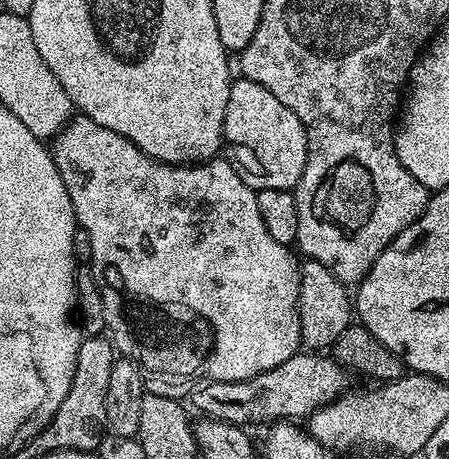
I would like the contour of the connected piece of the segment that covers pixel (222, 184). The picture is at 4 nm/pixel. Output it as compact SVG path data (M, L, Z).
M81 114L75 115L70 123L65 124L57 136L53 137L52 151L56 170L60 170L60 178L64 178L64 190L68 190L68 198L72 198L77 227L88 230L88 238L92 238L90 264L104 302L105 331L115 349L125 359L134 361L142 369L144 388L149 395L167 396L177 400L189 397L199 384L212 380L247 380L256 374L264 374L264 370L280 366L280 362L288 362L288 358L292 358L303 347L298 326L299 257L287 245L276 242L276 238L268 234L268 226L264 226L264 218L260 218L257 191L246 185L244 178L240 178L237 168L229 159L203 160L200 164L165 164L144 154L136 145L128 142L128 138L116 134L116 130L108 130L108 126L100 126L92 122L92 118Z

